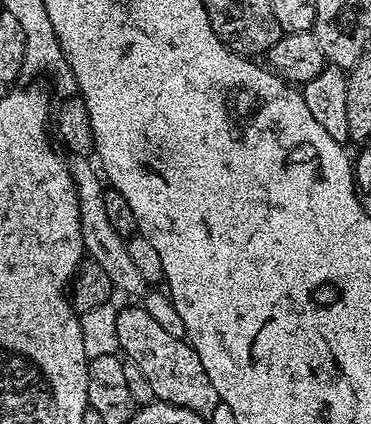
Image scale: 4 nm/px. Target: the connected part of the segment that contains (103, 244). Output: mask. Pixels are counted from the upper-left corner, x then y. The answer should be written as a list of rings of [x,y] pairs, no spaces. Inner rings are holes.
[[[72,157],[67,167],[75,181],[81,220],[81,240],[86,257],[92,262],[101,264],[102,270],[108,274],[112,287],[118,293],[120,290],[123,294],[142,295],[148,289],[148,285],[137,272],[132,257],[126,252],[126,241],[109,225],[109,216],[105,213],[105,182],[100,171],[93,165],[91,158]]]

